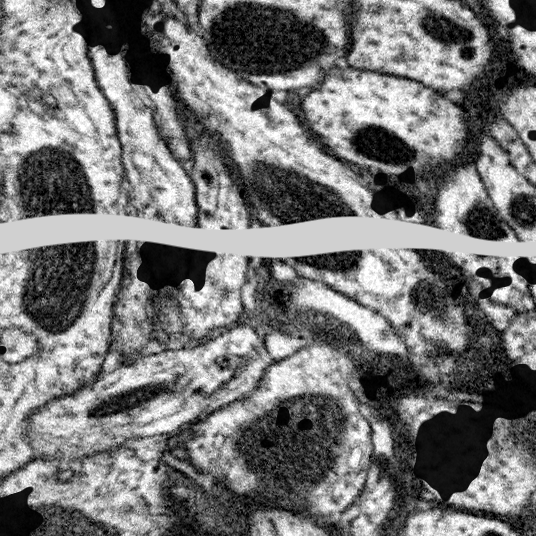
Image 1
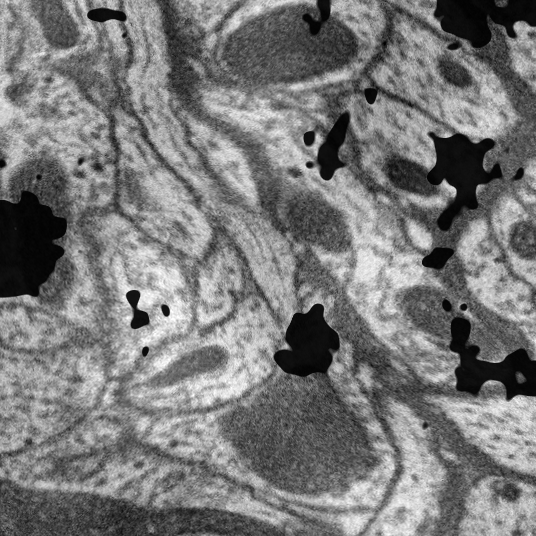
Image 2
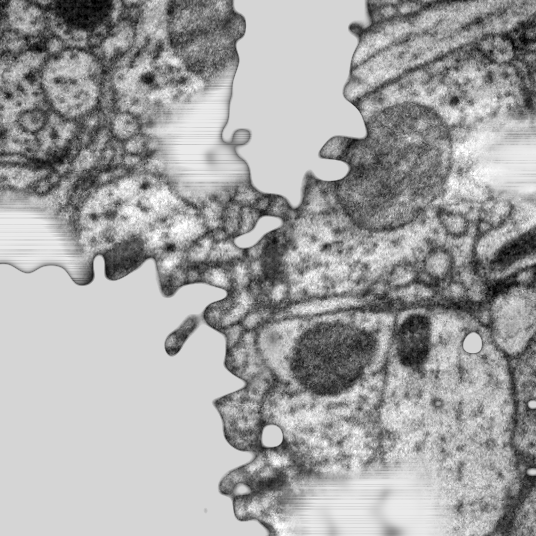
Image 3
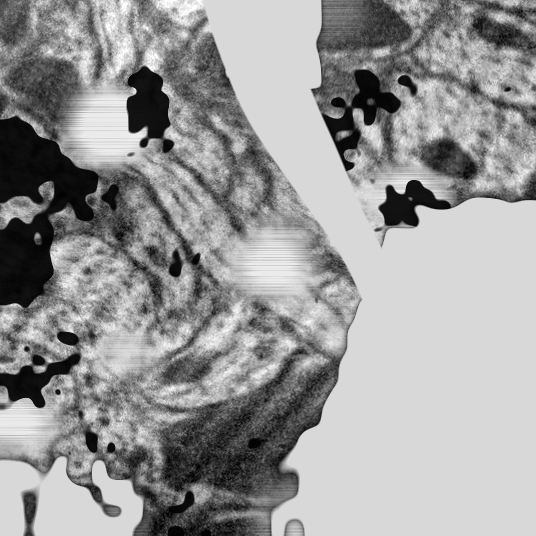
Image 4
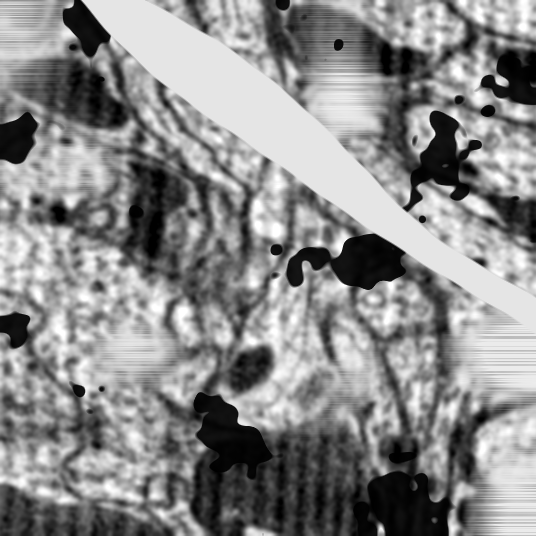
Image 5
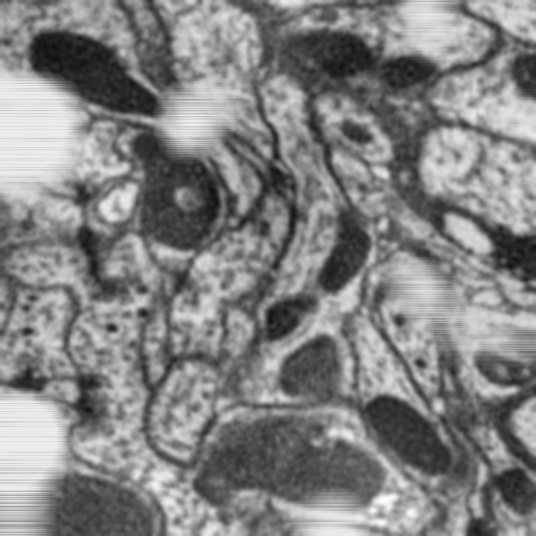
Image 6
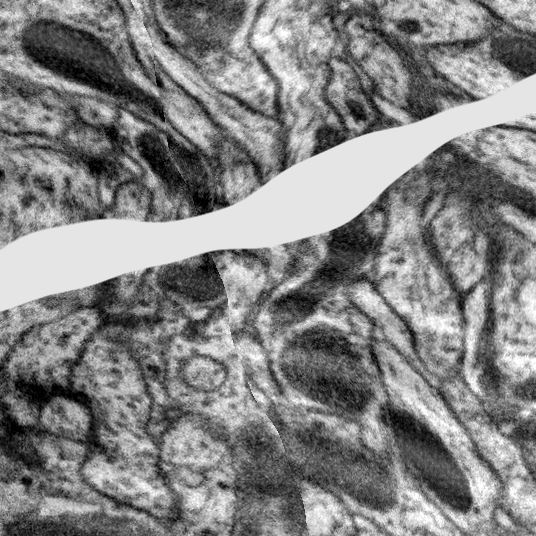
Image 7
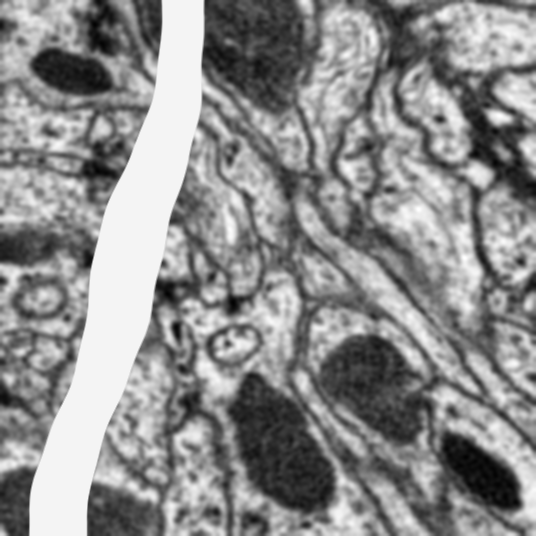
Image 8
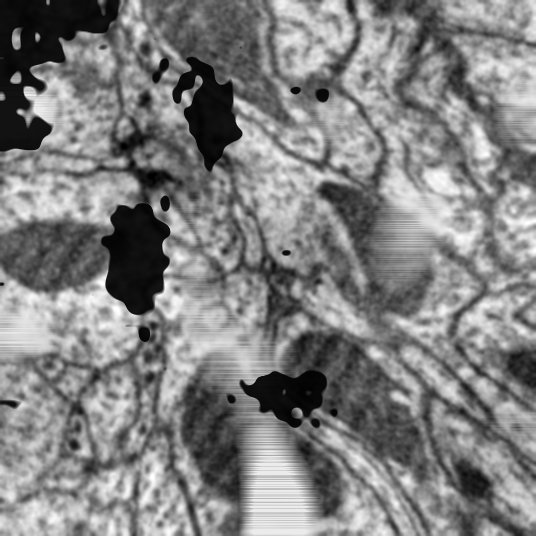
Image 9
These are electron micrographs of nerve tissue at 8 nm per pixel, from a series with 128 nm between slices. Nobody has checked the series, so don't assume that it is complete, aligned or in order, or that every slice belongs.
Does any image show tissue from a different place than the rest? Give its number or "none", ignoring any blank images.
3

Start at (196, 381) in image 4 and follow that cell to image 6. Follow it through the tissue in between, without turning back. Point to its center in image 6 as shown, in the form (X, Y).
(303, 354)

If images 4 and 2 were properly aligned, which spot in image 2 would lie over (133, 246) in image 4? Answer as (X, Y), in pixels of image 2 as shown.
(152, 216)

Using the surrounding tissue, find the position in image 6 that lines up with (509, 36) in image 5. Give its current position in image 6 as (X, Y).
(506, 37)

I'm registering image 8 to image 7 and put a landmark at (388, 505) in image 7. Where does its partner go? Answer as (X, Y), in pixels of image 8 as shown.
(412, 498)

